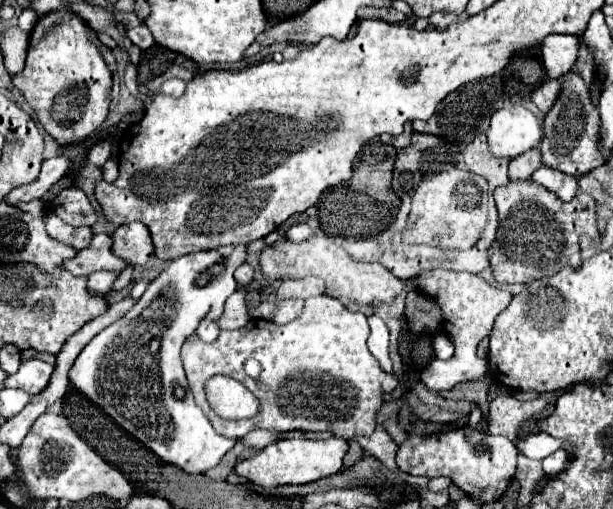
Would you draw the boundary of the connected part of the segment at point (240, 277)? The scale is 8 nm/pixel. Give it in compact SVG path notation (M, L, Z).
M241 264L237 270L235 270L235 280L239 286L247 286L251 280L253 280L253 274L255 274L255 268L251 264Z

